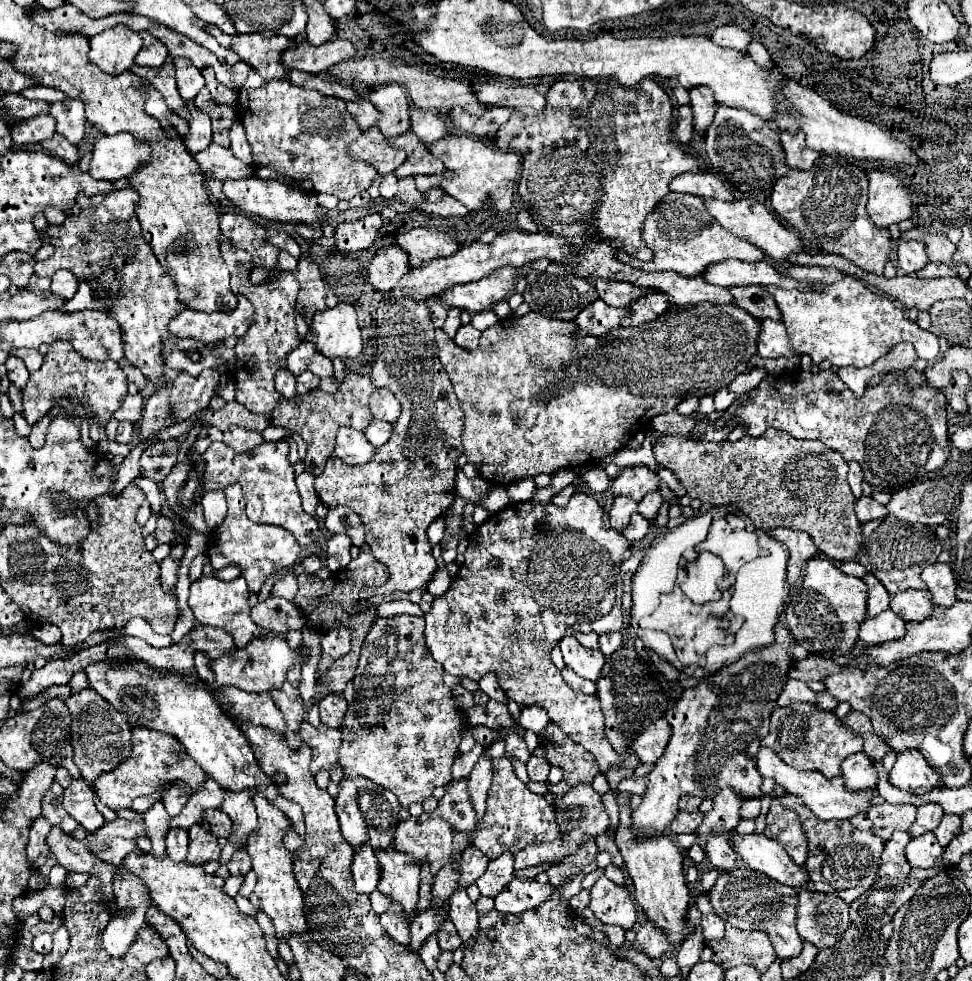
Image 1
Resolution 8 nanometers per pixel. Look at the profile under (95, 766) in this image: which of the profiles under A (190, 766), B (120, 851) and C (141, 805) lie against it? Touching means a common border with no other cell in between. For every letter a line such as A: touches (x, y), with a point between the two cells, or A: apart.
A: touches (122, 760)
B: apart
C: apart

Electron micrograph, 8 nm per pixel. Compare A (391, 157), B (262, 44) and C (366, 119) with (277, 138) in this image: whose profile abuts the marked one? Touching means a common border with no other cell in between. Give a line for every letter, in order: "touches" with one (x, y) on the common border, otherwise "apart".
A: touches (360, 160)
B: touches (263, 77)
C: touches (352, 116)

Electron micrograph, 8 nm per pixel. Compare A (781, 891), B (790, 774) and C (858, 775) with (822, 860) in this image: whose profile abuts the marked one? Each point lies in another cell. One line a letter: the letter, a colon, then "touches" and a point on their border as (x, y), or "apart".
A: apart
B: touches (812, 811)
C: apart

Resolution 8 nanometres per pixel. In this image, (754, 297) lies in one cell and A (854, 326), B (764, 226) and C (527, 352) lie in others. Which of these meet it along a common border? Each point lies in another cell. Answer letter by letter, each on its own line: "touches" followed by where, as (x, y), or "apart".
A: touches (774, 301)
B: apart
C: touches (745, 311)

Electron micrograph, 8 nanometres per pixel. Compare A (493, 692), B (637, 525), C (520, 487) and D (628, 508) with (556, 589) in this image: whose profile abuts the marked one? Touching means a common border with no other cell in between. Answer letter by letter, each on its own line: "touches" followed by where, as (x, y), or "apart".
A: touches (497, 682)
B: touches (627, 539)
C: touches (520, 502)
D: touches (612, 526)

